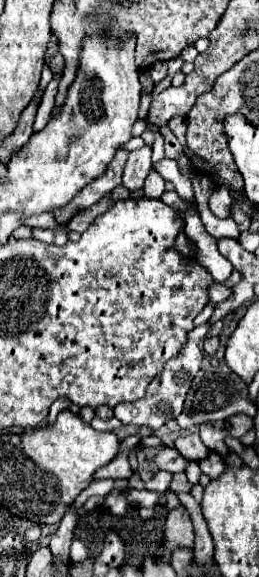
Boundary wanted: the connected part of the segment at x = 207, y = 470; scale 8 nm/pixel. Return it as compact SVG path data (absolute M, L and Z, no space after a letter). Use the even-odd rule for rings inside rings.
M211 451L209 457L199 463L199 467L201 467L201 471L203 471L209 479L217 479L217 477L225 471L225 461L223 461L215 451Z

